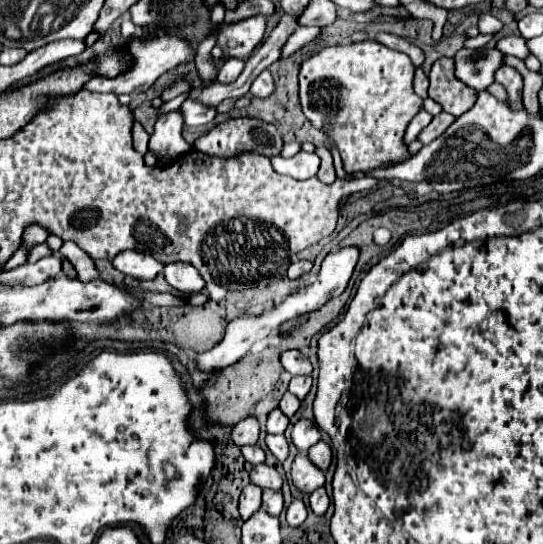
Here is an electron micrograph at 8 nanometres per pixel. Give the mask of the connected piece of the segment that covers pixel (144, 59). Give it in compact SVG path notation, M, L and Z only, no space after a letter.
M163 35L163 37L155 37L155 39L135 39L129 43L129 53L133 53L133 57L135 57L135 69L131 69L129 73L123 73L121 77L115 77L115 79L103 79L103 77L99 79L97 77L97 79L89 81L89 85L85 85L85 89L97 91L97 93L113 93L113 95L143 93L163 73L195 59L195 49L191 47L191 43L185 37L175 37L175 35Z

